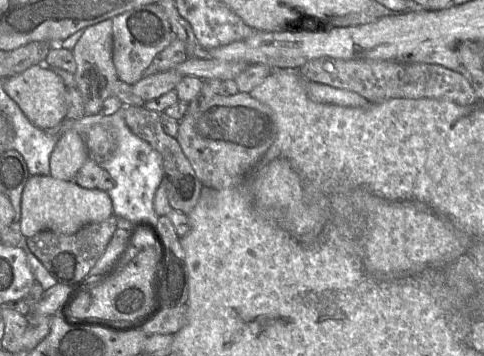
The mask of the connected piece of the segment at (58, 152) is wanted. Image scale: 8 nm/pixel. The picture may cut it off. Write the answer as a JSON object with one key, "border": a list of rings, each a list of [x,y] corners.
{"border":[[[66,129],[58,136],[50,155],[50,175],[60,180],[74,180],[88,158],[82,136],[73,129]]]}

